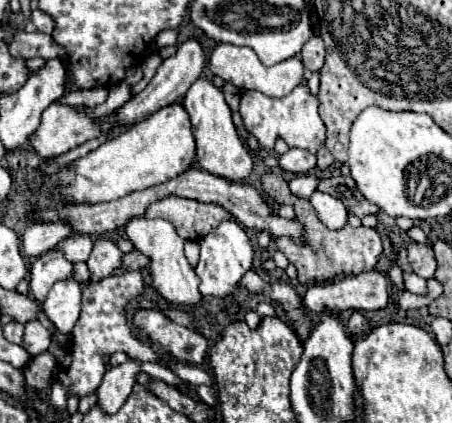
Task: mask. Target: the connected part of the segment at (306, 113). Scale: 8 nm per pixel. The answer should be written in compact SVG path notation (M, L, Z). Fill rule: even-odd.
M306 83L298 85L290 95L282 99L266 97L260 91L244 91L240 99L240 115L246 131L260 141L262 149L272 149L274 141L282 137L288 143L288 147L300 147L316 153L326 139L326 129L318 115L318 99L308 91Z

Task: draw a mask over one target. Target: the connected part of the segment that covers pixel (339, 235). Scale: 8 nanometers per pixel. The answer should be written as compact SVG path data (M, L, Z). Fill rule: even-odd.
M266 171L266 173L262 173L260 183L262 183L264 193L272 201L276 201L278 205L292 205L294 207L296 219L300 221L300 225L304 229L300 241L290 239L290 237L274 237L276 249L282 251L288 257L288 261L296 267L298 281L302 285L314 283L314 281L330 281L338 275L358 275L362 271L372 269L378 263L382 247L380 247L380 235L376 233L376 229L344 225L342 229L332 231L318 219L318 215L316 215L316 211L308 199L298 197L288 189L288 181L284 177Z

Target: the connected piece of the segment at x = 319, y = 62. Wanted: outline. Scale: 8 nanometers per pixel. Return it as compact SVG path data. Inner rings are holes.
M314 35L312 39L306 41L306 45L302 47L302 63L304 67L312 73L312 71L320 71L324 65L324 43L318 35Z

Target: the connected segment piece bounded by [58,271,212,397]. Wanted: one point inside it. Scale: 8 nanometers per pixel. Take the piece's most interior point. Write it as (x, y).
(103, 328)

